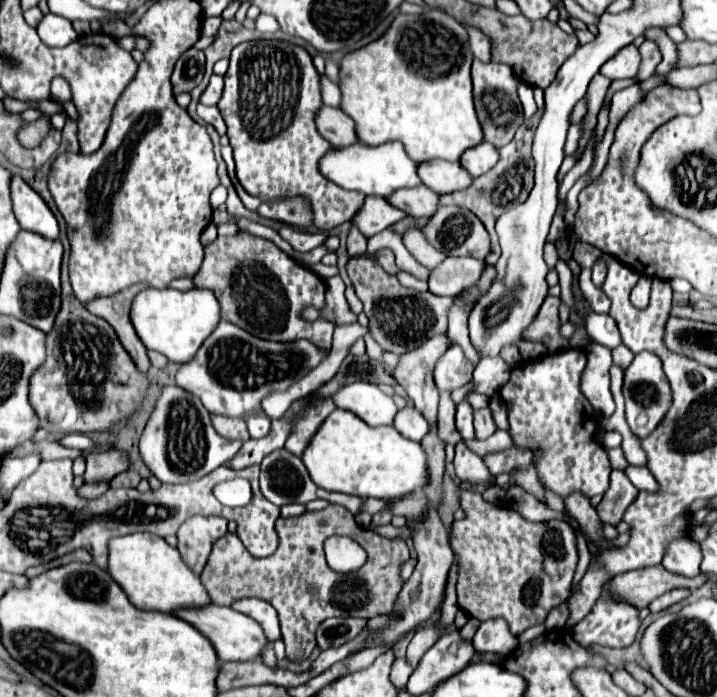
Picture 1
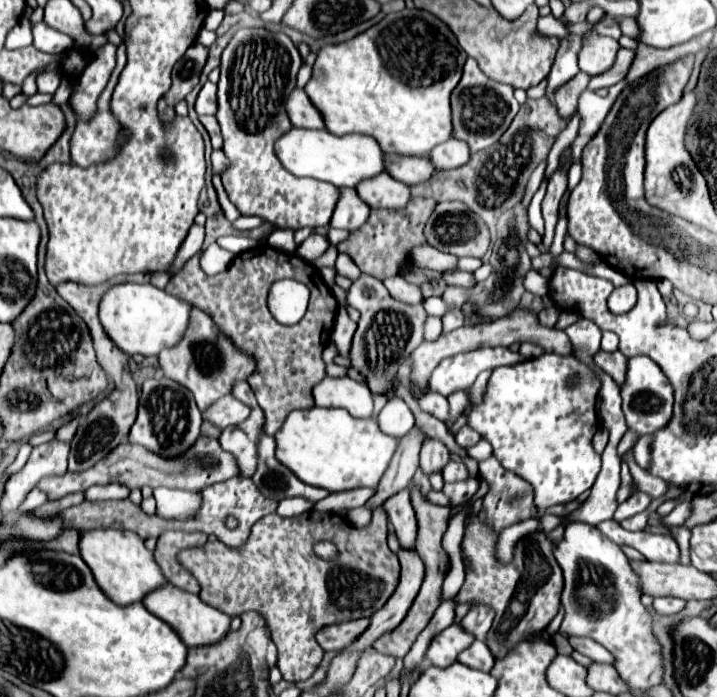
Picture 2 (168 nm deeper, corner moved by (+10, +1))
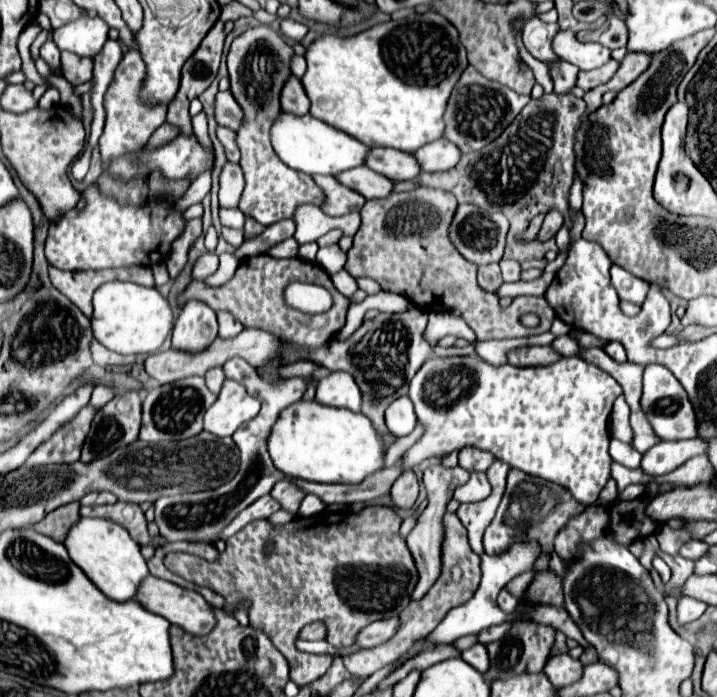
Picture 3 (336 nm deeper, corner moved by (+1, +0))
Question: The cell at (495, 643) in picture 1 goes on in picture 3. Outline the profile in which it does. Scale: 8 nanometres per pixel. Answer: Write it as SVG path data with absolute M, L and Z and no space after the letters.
M501 590L499 592L499 598L497 598L497 604L499 604L499 608L505 612L505 614L511 614L515 608L517 608L517 598L513 598L507 590Z

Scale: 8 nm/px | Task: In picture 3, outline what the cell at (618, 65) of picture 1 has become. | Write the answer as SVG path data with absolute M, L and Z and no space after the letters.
M563 30L555 36L553 50L561 60L571 62L581 70L601 68L611 60L609 48L599 42L579 42L571 30Z

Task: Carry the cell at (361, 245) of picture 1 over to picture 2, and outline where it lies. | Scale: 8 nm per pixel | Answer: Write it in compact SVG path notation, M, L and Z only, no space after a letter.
M340 253L338 259L336 259L336 271L338 271L340 275L352 279L352 281L356 281L356 279L362 275L362 271L360 271L360 269L352 263L352 259L348 259L348 255L344 255L344 253Z

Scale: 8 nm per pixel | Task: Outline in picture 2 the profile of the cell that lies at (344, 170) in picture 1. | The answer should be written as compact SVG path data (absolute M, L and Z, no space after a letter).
M292 127L274 143L276 157L296 177L312 177L328 181L336 187L356 187L362 179L374 177L384 171L382 151L376 139L366 135L332 135L326 129L300 129Z

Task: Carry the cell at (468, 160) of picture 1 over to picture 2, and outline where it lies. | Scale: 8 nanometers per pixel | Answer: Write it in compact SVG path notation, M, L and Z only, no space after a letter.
M448 139L448 143L436 145L430 151L428 159L438 171L442 171L442 169L456 169L456 167L464 165L470 159L470 149L468 149L468 145L464 141Z

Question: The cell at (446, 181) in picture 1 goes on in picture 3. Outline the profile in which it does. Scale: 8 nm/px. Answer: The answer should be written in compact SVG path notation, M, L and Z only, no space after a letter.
M373 148L369 152L367 166L395 182L415 180L421 174L421 164L417 162L417 158L413 154L395 148Z

